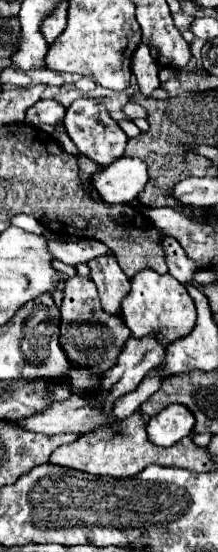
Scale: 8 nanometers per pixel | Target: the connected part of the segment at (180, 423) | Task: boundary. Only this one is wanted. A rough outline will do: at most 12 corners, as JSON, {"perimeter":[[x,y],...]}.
{"perimeter":[[170,404],[150,418],[148,440],[174,446],[194,430],[194,414]]}

